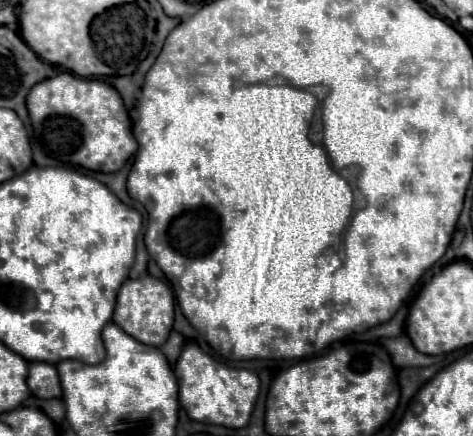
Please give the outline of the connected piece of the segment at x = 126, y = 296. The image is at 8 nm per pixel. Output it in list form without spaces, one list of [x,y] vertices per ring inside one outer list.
[[[147,275],[139,279],[127,279],[121,285],[113,321],[137,341],[143,341],[145,345],[161,347],[171,333],[173,319],[175,319],[175,297],[171,287],[165,281]]]

